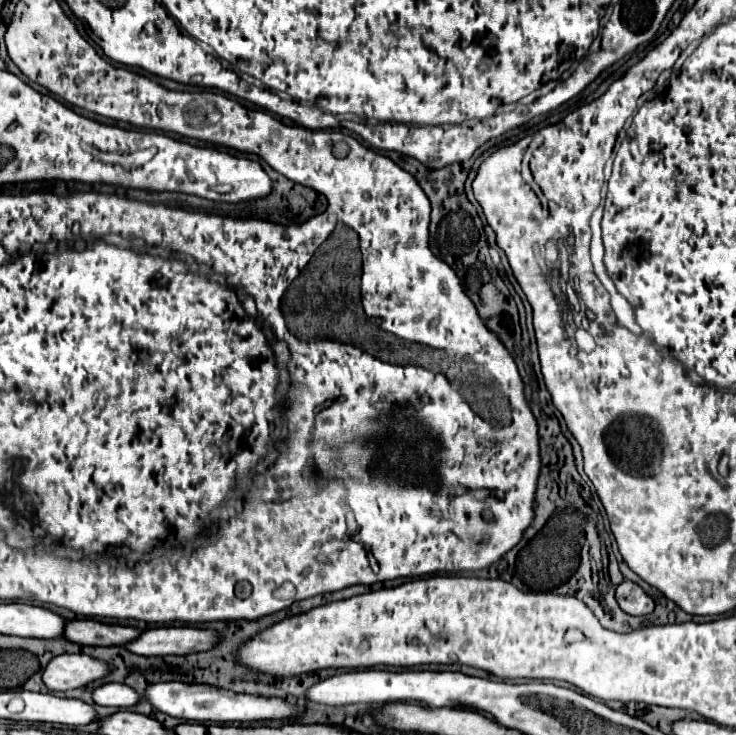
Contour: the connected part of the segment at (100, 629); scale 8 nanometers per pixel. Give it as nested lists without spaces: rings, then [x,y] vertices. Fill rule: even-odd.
[[[70,620],[64,626],[64,638],[80,644],[80,646],[120,646],[124,642],[134,640],[140,634],[140,630],[130,626],[118,626],[118,624],[102,624],[98,620]]]

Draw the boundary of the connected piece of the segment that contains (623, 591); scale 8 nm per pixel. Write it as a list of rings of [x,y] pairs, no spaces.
[[[624,580],[618,588],[616,588],[616,600],[620,604],[620,608],[626,614],[632,616],[642,616],[642,614],[652,614],[654,610],[654,600],[634,582]]]

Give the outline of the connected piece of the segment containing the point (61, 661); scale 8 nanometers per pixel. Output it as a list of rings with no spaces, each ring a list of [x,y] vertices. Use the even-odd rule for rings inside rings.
[[[62,654],[52,658],[42,674],[42,682],[52,692],[82,688],[106,674],[106,664],[86,654]]]

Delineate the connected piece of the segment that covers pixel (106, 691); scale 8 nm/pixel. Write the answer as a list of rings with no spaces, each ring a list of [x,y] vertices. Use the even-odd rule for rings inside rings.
[[[104,684],[92,694],[94,704],[114,706],[114,708],[130,708],[138,702],[138,694],[126,684]]]

